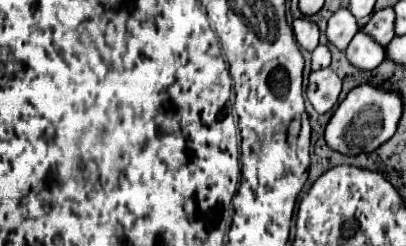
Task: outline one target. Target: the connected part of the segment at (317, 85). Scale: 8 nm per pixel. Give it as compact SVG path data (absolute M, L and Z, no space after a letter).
M324 68L324 70L310 74L306 96L318 114L326 114L328 110L332 110L336 106L340 86L342 86L342 82L332 68Z

